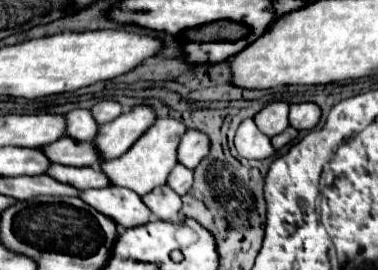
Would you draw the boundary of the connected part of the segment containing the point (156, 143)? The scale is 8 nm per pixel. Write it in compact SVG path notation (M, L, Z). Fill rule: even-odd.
M157 119L153 123L153 127L149 127L133 145L131 149L113 159L113 161L105 161L101 165L101 171L105 171L105 175L109 175L109 179L113 179L111 185L117 187L127 187L131 191L135 191L137 195L147 195L149 191L153 191L155 187L165 185L169 171L177 165L177 147L181 141L181 135L185 133L185 125L177 119Z

